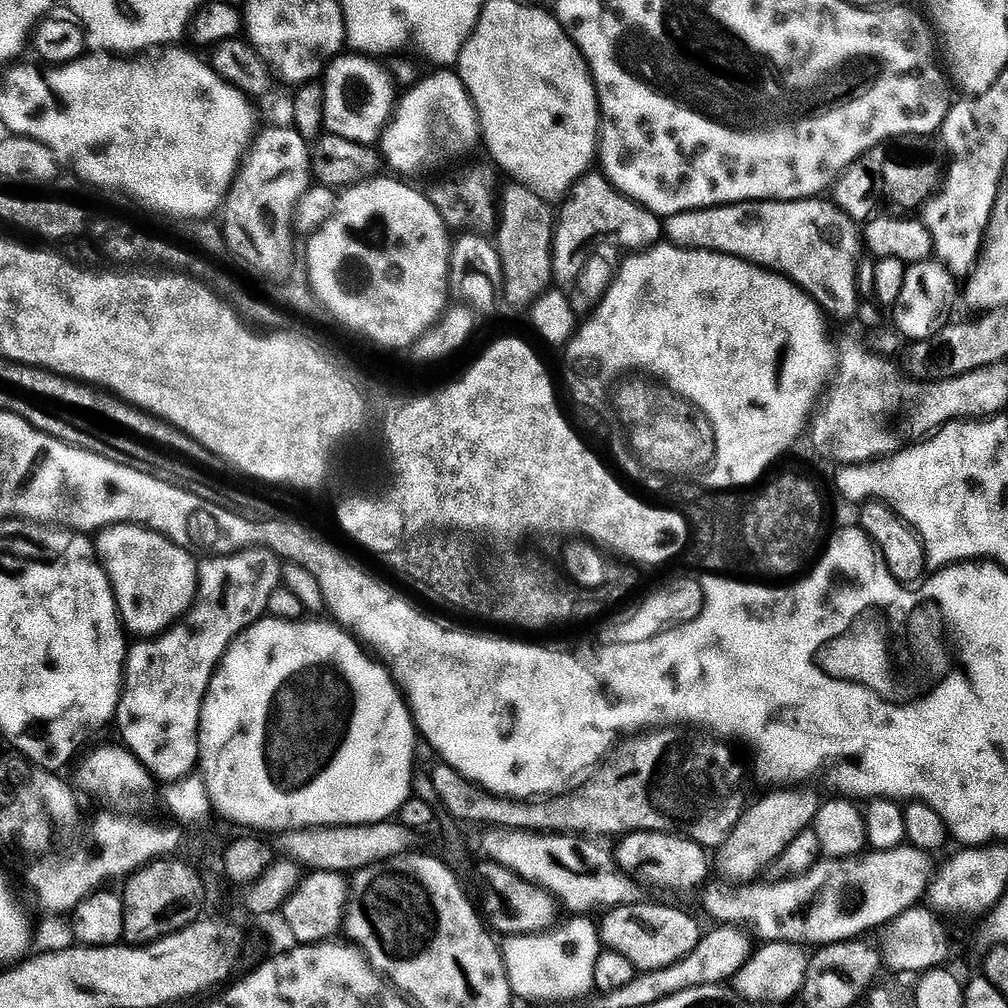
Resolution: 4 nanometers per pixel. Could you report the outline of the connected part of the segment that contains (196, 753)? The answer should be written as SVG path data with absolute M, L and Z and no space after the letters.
M237 552L235 556L217 555L216 558L220 564L212 564L208 558L199 561L196 600L192 603L192 607L189 608L187 616L160 633L159 636L137 639L135 641L137 644L133 643L128 649L124 686L120 693L120 704L116 708L114 724L115 727L120 727L120 736L124 739L121 740L123 747L127 748L140 761L140 765L146 769L149 776L155 778L157 781L175 782L177 780L183 780L185 776L193 775L194 769L200 762L200 715L202 714L202 706L204 705L204 699L208 693L212 676L216 672L216 669L220 667L222 657L228 653L228 647L267 613L270 594L274 594L274 590L281 587L282 584L282 564L280 560L272 564L273 560L268 560L268 556L245 556L243 552Z

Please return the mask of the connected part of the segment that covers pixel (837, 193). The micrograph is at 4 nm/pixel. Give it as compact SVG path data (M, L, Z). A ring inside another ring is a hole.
M872 149L867 156L861 157L841 173L832 188L834 194L833 203L840 212L848 219L858 224L867 223L875 215L876 188L880 178L883 196L908 210L921 209L934 192L929 184L937 185L941 179L941 171L934 164L922 164L910 166L900 162L886 162L882 165L884 158L881 149ZM902 184L906 184L906 192L902 192Z

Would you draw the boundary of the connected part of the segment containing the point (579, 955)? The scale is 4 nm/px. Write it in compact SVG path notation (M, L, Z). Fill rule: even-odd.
M572 918L565 928L557 927L555 930L549 930L543 934L533 934L531 936L522 936L519 934L512 934L507 937L508 941L503 941L502 951L504 954L504 965L508 968L508 977L512 983L512 991L517 997L520 996L524 1000L576 1000L579 996L584 996L587 992L593 991L592 983L594 982L594 962L598 962L600 953L602 951L602 941L595 923L591 924L588 918Z

